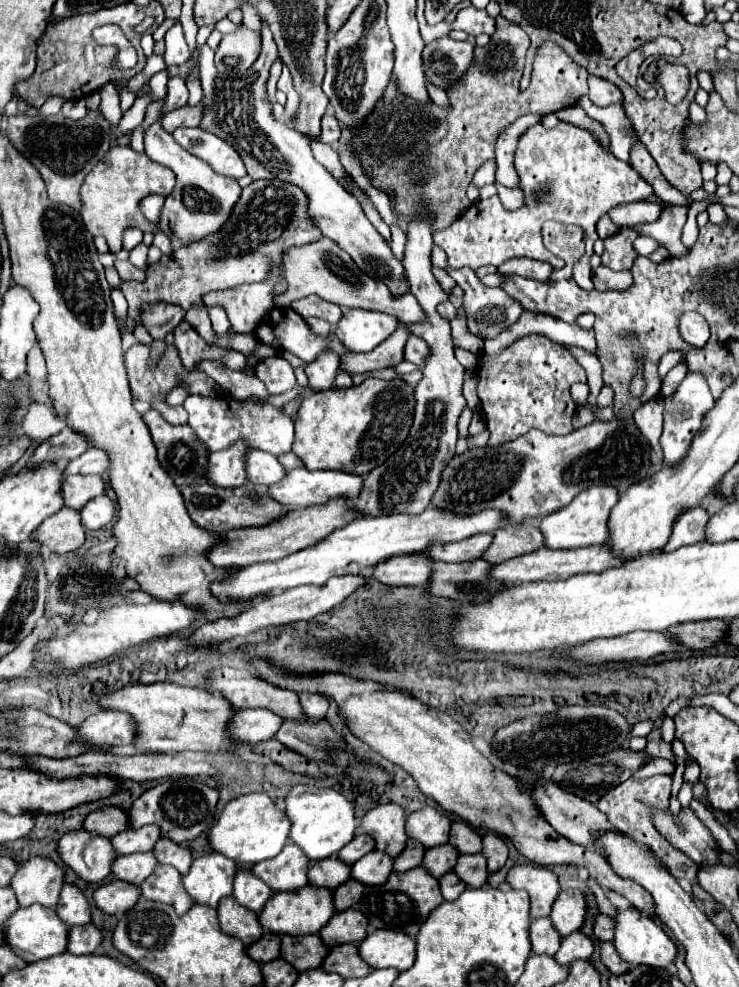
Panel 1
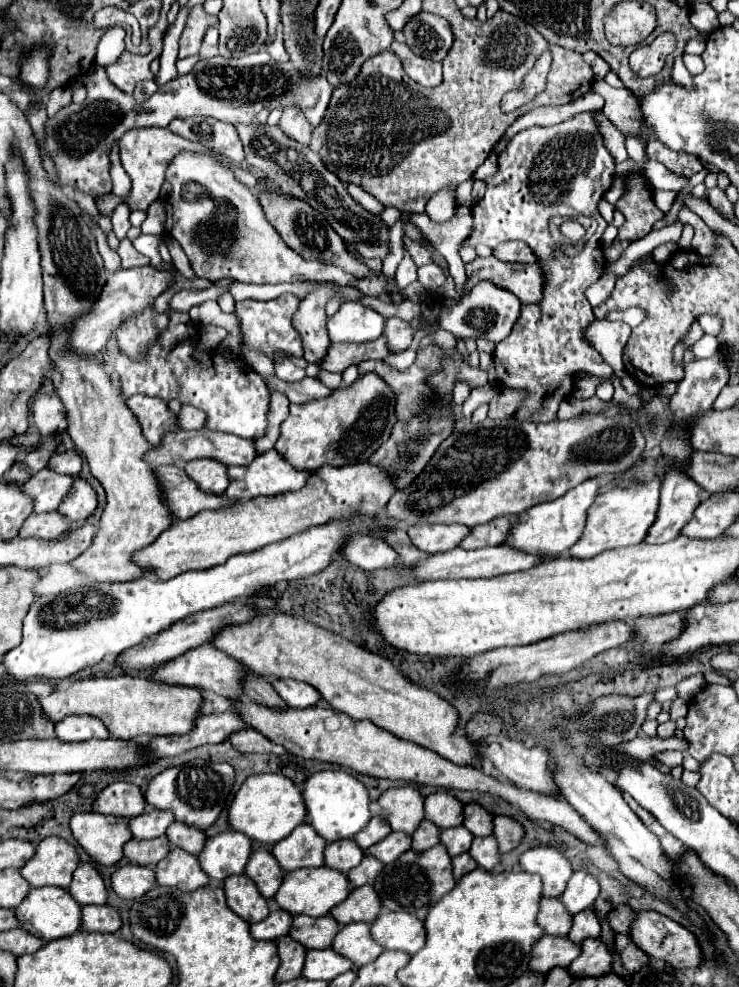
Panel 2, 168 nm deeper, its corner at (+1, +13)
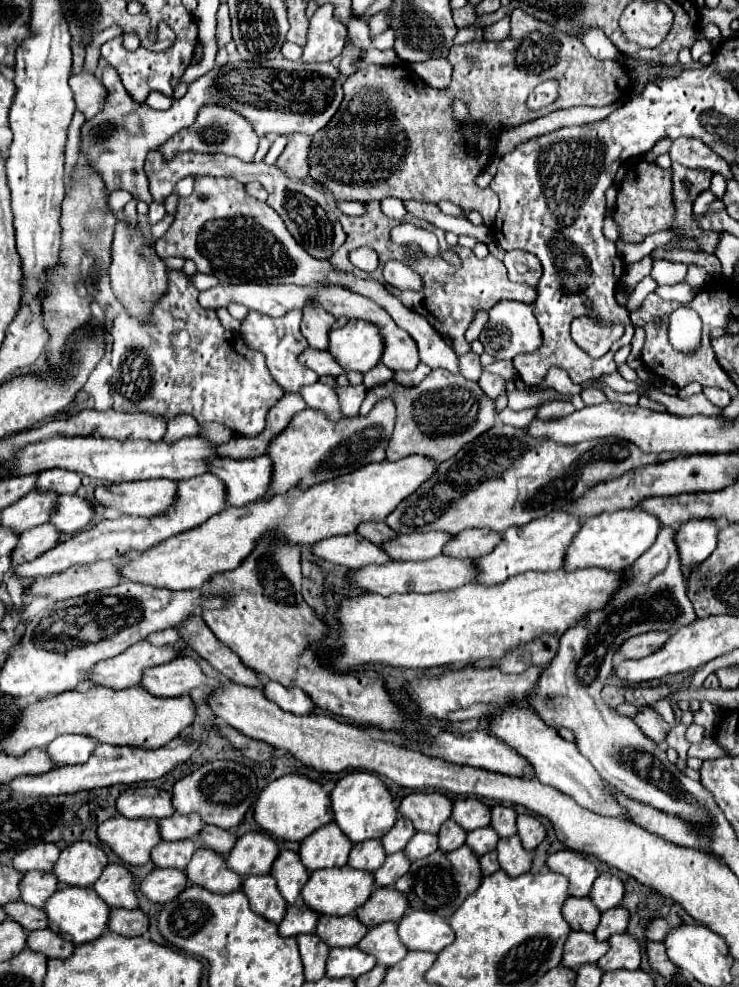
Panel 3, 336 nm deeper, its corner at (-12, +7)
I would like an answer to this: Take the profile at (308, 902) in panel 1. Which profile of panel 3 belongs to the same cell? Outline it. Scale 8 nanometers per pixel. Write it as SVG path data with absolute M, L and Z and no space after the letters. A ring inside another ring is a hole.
M345 866L345 868L331 868L331 870L313 872L309 876L307 884L301 890L301 898L317 914L347 916L347 914L353 914L359 906L363 906L367 902L367 898L373 892L373 886L375 886L375 880L371 878L371 872L351 870L349 866Z

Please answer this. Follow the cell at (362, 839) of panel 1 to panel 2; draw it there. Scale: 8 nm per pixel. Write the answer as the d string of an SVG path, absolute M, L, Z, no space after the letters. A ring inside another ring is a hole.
M374 816L370 820L370 824L362 832L358 832L358 836L354 836L354 840L358 842L358 846L362 850L368 850L370 846L374 846L382 838L386 838L390 832L392 832L390 824L386 824L386 820L382 816Z

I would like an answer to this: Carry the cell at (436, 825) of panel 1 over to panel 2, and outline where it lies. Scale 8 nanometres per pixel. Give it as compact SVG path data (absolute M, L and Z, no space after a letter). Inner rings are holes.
M444 790L426 796L426 804L424 804L426 818L432 820L442 830L462 824L462 808L464 804Z

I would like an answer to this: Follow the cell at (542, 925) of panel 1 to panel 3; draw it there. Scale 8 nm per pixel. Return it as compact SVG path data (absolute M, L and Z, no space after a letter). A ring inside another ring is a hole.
M567 898L563 904L563 918L571 926L571 930L593 932L599 924L601 912L595 910L591 900L585 898Z

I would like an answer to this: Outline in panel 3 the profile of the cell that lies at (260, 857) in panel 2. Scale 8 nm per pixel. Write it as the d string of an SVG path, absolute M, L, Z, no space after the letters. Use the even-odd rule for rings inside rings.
M291 850L279 852L277 860L273 862L271 876L277 880L277 888L287 904L297 902L301 888L309 880L307 868L299 862L297 852L291 852Z

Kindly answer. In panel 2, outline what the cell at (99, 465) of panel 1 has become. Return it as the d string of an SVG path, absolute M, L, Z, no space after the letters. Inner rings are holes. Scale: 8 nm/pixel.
M62 450L50 456L48 468L58 472L58 474L66 474L66 476L76 476L80 474L82 468L82 456L76 450Z

